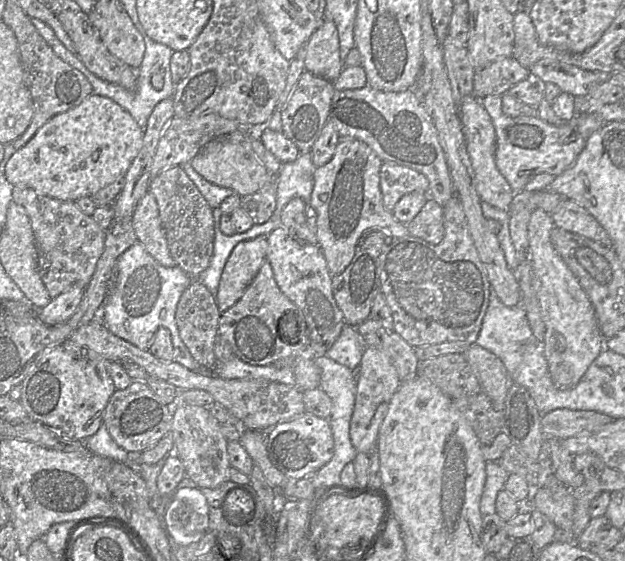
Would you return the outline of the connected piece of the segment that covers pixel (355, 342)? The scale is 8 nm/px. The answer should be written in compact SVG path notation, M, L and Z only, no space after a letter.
M345 324L325 356L354 371L359 367L365 348L357 329Z

